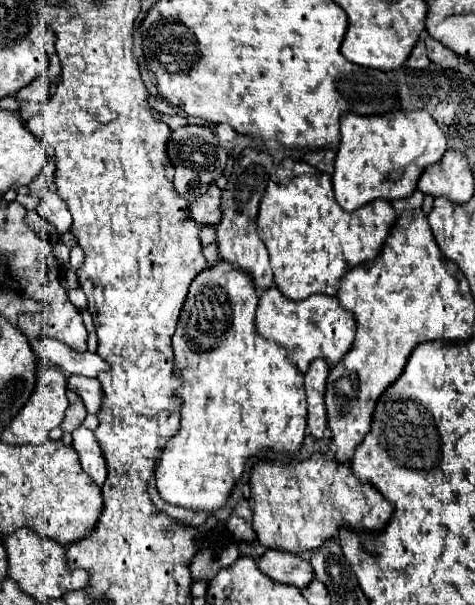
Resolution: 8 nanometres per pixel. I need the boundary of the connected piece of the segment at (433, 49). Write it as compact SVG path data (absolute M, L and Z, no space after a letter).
M425 37L425 45L427 45L427 57L429 57L435 65L439 65L439 67L443 67L443 69L453 69L453 67L457 67L459 57L457 57L453 51L449 51L445 45L441 45L439 41L435 41L435 39L431 39L431 37Z

